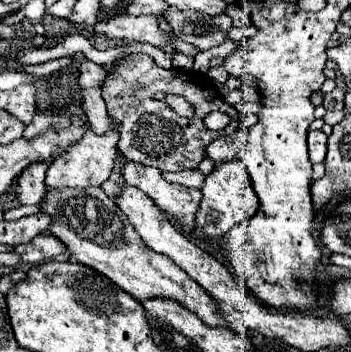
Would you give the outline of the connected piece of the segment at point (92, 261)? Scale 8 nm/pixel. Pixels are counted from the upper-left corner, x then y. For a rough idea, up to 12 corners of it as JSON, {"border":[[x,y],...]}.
{"border":[[101,188],[49,190],[49,232],[133,298],[225,326]]}

